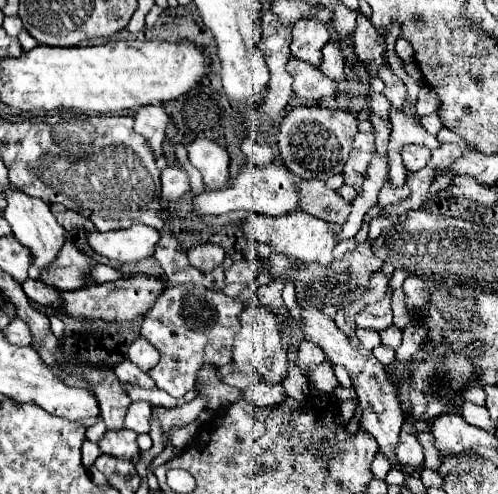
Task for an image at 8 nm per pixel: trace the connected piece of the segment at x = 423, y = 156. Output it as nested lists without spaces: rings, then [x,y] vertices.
[[[404,145],[402,159],[408,171],[420,171],[430,159],[430,149],[424,145]]]

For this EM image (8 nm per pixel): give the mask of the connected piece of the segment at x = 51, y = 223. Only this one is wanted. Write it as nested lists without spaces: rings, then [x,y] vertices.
[[[18,189],[8,191],[6,193],[8,199],[8,207],[4,211],[6,221],[10,223],[14,237],[30,249],[32,255],[32,265],[28,269],[30,279],[38,279],[38,275],[42,275],[42,271],[46,271],[46,267],[50,267],[50,263],[54,263],[54,259],[58,257],[58,251],[62,251],[62,247],[66,245],[66,229],[62,225],[58,225],[58,221],[54,219],[50,205],[44,203],[42,199],[30,197]]]

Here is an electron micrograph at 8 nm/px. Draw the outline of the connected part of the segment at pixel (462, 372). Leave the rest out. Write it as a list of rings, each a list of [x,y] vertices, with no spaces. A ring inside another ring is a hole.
[[[440,343],[438,347],[430,345],[426,361],[402,361],[386,365],[386,375],[396,387],[396,395],[404,413],[412,415],[416,421],[432,423],[434,417],[446,411],[458,411],[464,403],[462,391],[482,375],[482,371],[474,369],[472,363],[472,357],[482,355],[482,343],[470,343],[470,347],[472,349],[468,353],[454,353],[454,349],[446,343]]]

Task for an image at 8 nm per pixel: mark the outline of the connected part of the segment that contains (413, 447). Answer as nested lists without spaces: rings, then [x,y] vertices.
[[[406,431],[400,433],[400,443],[396,447],[396,455],[402,465],[410,467],[422,467],[424,465],[424,449],[418,443],[416,435],[410,435]]]

